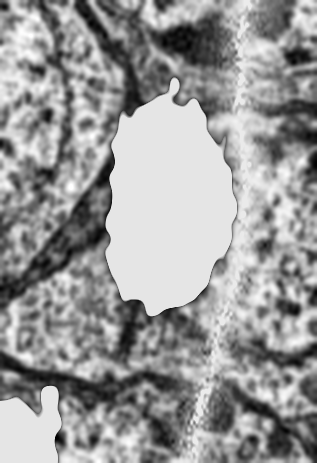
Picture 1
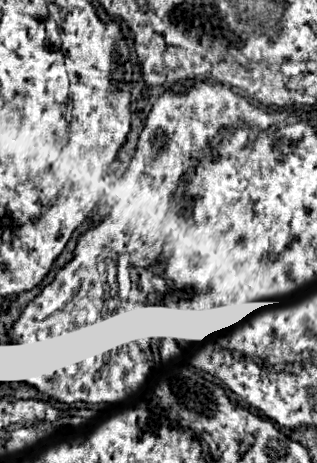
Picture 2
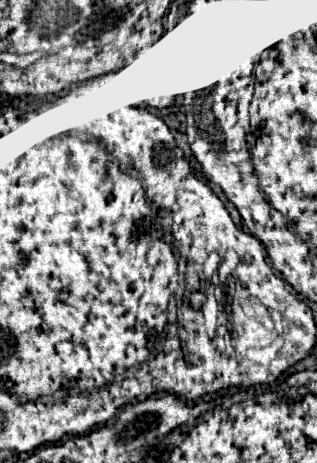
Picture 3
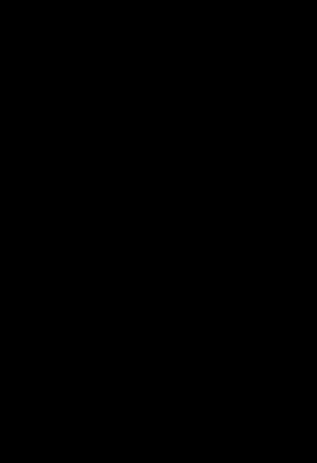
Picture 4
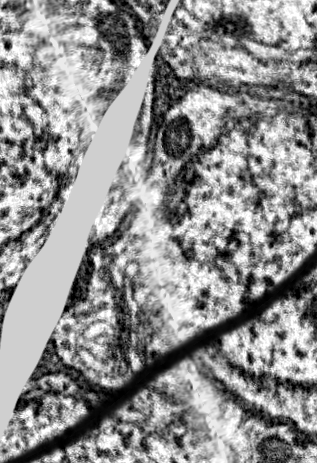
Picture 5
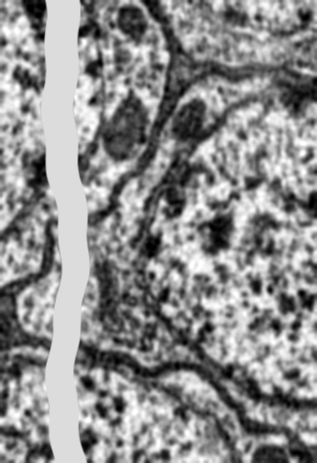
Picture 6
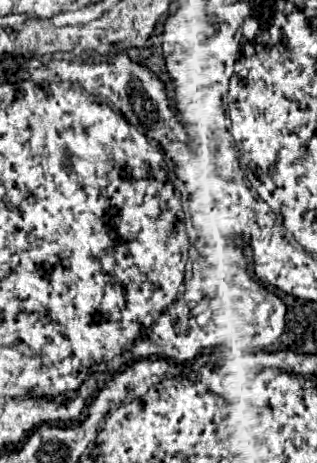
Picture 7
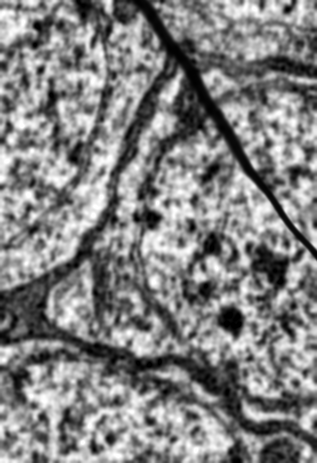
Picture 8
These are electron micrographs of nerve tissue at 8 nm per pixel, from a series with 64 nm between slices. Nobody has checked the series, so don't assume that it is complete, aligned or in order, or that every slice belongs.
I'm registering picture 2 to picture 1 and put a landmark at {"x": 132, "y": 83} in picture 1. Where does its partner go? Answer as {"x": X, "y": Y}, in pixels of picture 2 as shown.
{"x": 129, "y": 67}

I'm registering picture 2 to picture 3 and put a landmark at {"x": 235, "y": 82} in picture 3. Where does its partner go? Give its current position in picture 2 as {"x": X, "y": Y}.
{"x": 86, "y": 49}

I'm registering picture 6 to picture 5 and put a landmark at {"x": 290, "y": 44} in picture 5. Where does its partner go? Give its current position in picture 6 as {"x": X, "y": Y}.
{"x": 275, "y": 33}

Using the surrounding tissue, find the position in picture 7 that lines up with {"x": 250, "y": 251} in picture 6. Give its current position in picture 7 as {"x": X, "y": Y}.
{"x": 77, "y": 243}

